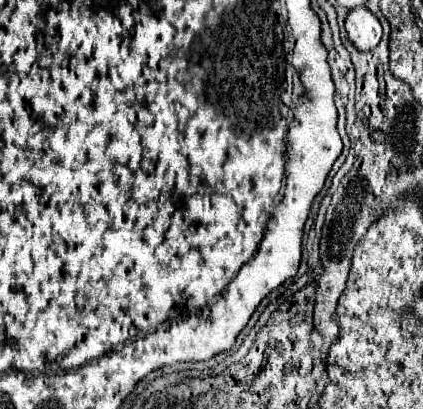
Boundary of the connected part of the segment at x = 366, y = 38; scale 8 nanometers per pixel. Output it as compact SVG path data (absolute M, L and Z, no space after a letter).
M359 7L359 9L349 11L349 15L345 19L345 29L347 29L351 43L361 53L375 49L381 41L381 23L367 7Z

